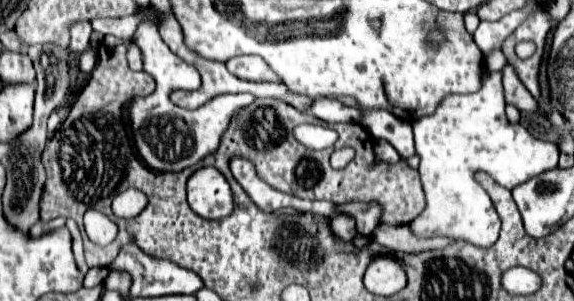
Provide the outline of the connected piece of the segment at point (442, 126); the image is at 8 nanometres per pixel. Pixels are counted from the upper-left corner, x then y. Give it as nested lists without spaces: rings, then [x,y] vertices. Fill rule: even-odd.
[[[482,68],[482,88],[472,94],[448,94],[436,114],[414,124],[416,152],[422,154],[420,178],[426,199],[422,214],[408,224],[418,238],[448,236],[488,248],[498,240],[500,218],[488,192],[474,180],[478,170],[488,172],[501,186],[512,190],[530,178],[558,166],[558,146],[532,136],[524,126],[508,122],[504,112],[502,72]]]

